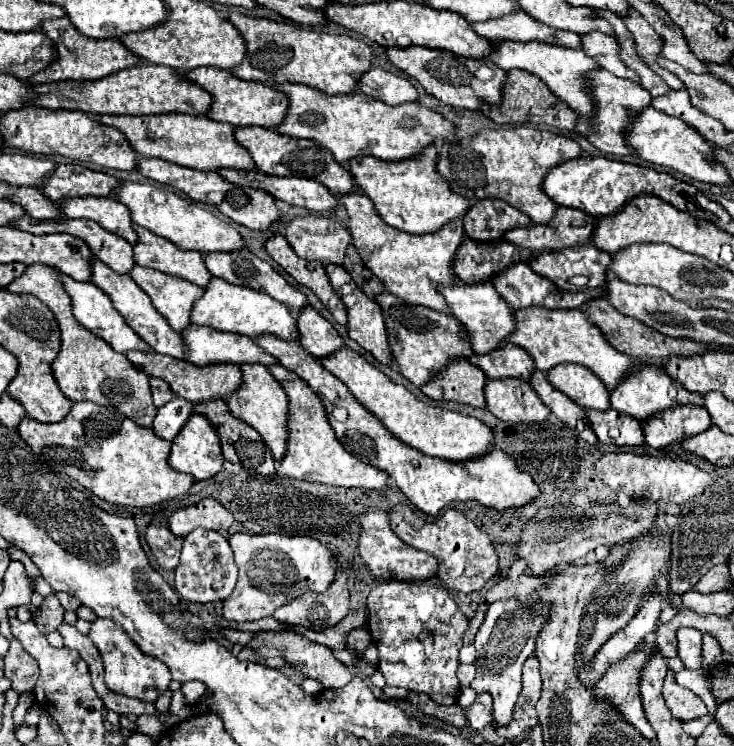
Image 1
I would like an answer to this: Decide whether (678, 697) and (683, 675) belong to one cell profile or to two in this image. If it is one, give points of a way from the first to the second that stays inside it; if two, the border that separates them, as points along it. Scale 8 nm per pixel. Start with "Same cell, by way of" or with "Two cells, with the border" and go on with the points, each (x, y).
Two cells, with the border (675, 673), (676, 682), (680, 686), (691, 690), (696, 696), (699, 696), (707, 704), (709, 714)

